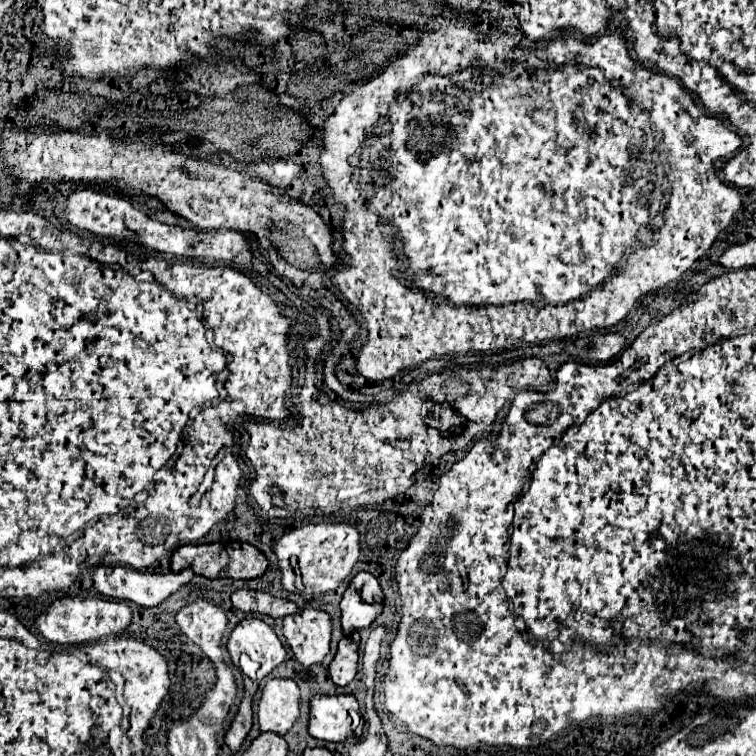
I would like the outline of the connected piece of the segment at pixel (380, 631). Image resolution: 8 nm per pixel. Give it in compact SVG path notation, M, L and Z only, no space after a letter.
M376 627L376 629L372 629L372 633L370 633L368 641L366 641L366 647L364 647L364 673L366 673L364 681L366 683L374 681L370 671L372 671L372 665L376 669L376 663L380 659L380 643L382 643L384 635L386 635L386 629L384 627Z

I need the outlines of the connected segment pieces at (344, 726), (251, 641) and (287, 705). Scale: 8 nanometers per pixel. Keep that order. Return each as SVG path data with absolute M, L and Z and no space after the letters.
M316 695L310 701L310 723L308 733L322 741L342 743L354 737L352 717L348 709L358 709L354 695Z
M244 619L228 639L228 653L234 665L238 665L242 653L248 653L252 661L260 661L262 667L258 669L258 681L286 661L286 649L274 629L262 619Z
M270 679L258 707L260 731L286 735L300 717L300 687L292 679Z

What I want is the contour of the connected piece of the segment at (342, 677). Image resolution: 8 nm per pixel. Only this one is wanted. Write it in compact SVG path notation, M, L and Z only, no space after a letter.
M344 637L338 643L338 653L330 663L330 677L336 685L348 685L358 671L358 643Z

